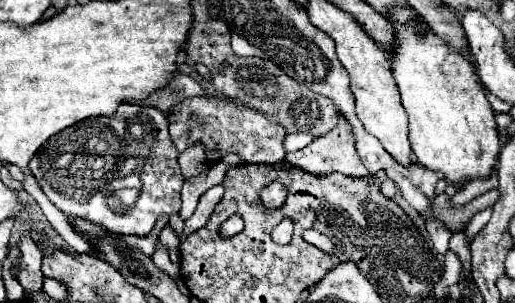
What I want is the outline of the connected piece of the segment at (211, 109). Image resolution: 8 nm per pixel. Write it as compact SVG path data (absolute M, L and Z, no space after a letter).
M215 94L185 98L171 108L167 120L169 120L169 134L173 144L177 146L177 152L183 152L193 144L201 142L211 164L219 162L227 154L237 154L246 163L277 164L287 154L283 148L287 130L279 124L269 122L263 112L251 108L243 110L239 116L237 98L223 98Z

